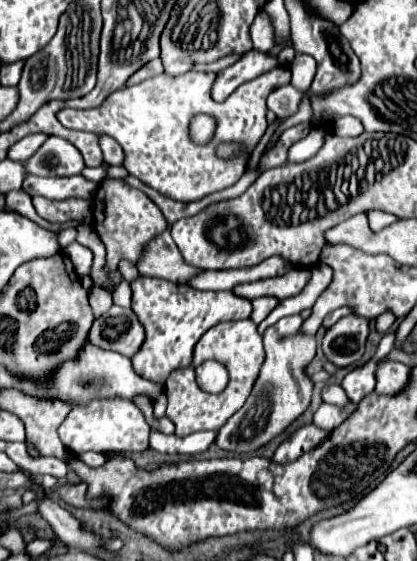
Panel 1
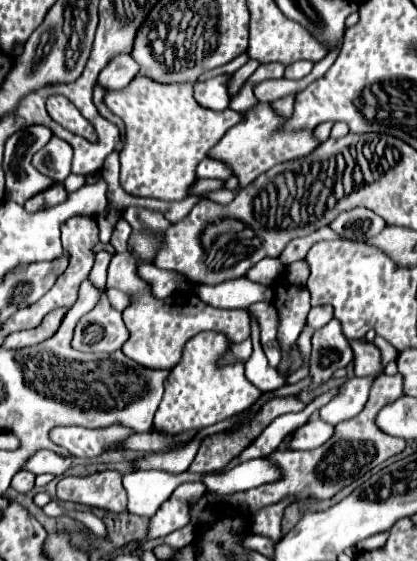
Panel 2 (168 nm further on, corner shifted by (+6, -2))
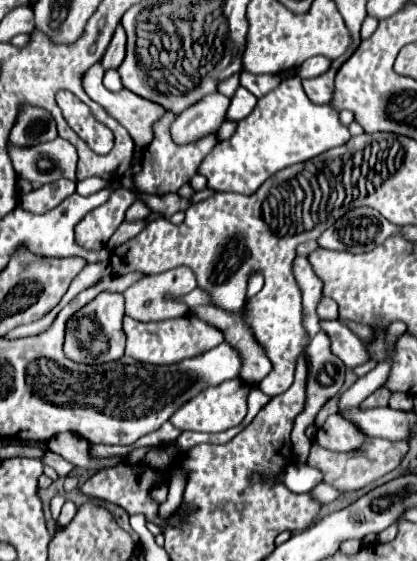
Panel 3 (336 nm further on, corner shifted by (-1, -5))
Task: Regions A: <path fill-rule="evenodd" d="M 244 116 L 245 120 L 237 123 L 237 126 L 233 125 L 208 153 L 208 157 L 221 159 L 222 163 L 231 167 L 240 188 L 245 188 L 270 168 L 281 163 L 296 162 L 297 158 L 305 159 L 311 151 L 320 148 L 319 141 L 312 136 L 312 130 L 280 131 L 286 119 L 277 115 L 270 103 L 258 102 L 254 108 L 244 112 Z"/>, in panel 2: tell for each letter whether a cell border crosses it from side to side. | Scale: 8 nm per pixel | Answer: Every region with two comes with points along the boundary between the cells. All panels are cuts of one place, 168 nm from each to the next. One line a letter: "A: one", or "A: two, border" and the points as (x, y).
A: one

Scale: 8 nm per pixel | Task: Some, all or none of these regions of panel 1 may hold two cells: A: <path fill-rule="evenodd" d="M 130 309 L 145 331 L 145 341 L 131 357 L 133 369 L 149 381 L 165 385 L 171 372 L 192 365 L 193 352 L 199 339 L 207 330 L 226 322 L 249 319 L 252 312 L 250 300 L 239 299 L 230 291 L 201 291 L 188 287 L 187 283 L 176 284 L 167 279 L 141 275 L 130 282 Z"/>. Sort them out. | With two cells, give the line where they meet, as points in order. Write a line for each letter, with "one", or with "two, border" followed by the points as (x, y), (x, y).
A: one

